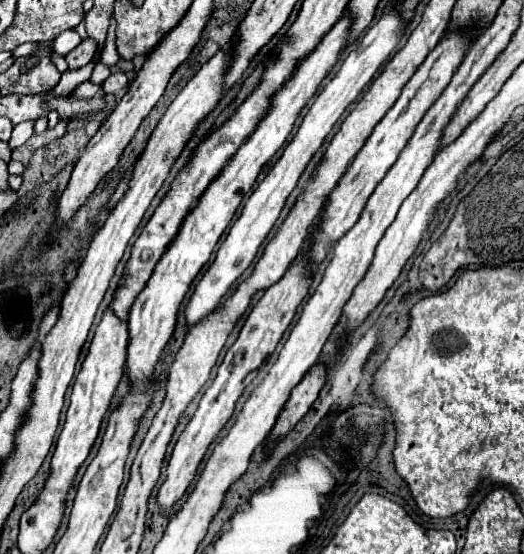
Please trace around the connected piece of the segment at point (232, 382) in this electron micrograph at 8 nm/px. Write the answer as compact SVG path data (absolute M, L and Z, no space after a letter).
M298 253L296 261L290 265L290 269L284 273L284 277L276 285L266 289L264 297L258 301L258 305L248 315L236 343L226 351L226 357L224 357L222 365L218 367L218 375L214 379L214 383L206 389L198 411L194 413L190 425L180 435L180 439L174 447L174 453L172 453L172 459L170 459L170 465L168 465L168 477L166 477L166 481L162 483L162 487L158 489L158 495L156 495L156 499L162 507L172 507L184 495L184 491L190 485L190 481L194 479L196 467L200 465L210 443L220 433L220 429L226 425L230 415L234 413L238 397L250 385L250 381L256 377L258 369L272 355L272 351L276 349L284 331L288 329L288 325L290 325L290 321L296 313L296 307L306 297L308 287L312 283L312 279L306 277L306 271L302 271L302 267L306 267L306 263L302 263L302 253Z

